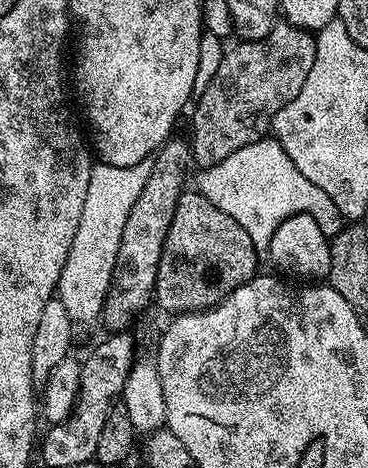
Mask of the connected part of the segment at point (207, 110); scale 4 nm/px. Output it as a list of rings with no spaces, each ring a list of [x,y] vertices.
[[[279,23],[272,27],[268,35],[264,35],[264,39],[242,41],[231,53],[229,50],[223,56],[220,67],[216,67],[216,75],[212,75],[212,79],[201,90],[202,98],[194,109],[192,146],[195,166],[218,165],[222,160],[251,148],[267,136],[274,113],[280,111],[280,107],[292,103],[296,95],[300,95],[300,87],[304,87],[304,79],[308,79],[308,71],[312,71],[312,63],[316,59],[314,39],[313,32],[298,29],[289,23]]]

